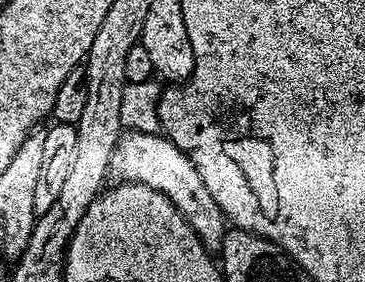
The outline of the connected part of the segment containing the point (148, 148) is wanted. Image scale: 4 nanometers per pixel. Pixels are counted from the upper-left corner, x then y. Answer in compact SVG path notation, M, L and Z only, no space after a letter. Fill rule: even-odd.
M136 130L123 132L112 151L110 173L118 176L119 182L135 181L160 191L173 203L176 211L184 215L184 219L190 224L192 231L196 231L206 249L221 250L222 240L228 232L226 217L220 207L216 207L216 199L212 199L208 187L204 187L204 179L200 179L196 167L165 135L159 132L141 133Z

